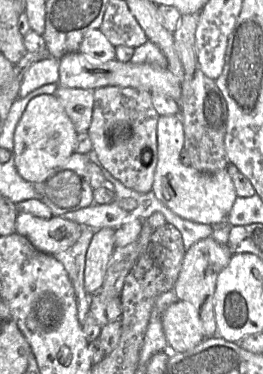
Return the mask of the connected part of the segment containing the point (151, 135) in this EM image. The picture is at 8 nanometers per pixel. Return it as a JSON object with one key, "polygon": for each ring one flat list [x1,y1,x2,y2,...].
{"polygon":[[105,86,93,91,91,125,87,131,92,149,105,169,125,187,139,193,152,190,158,162,157,123,159,115,148,91]]}

